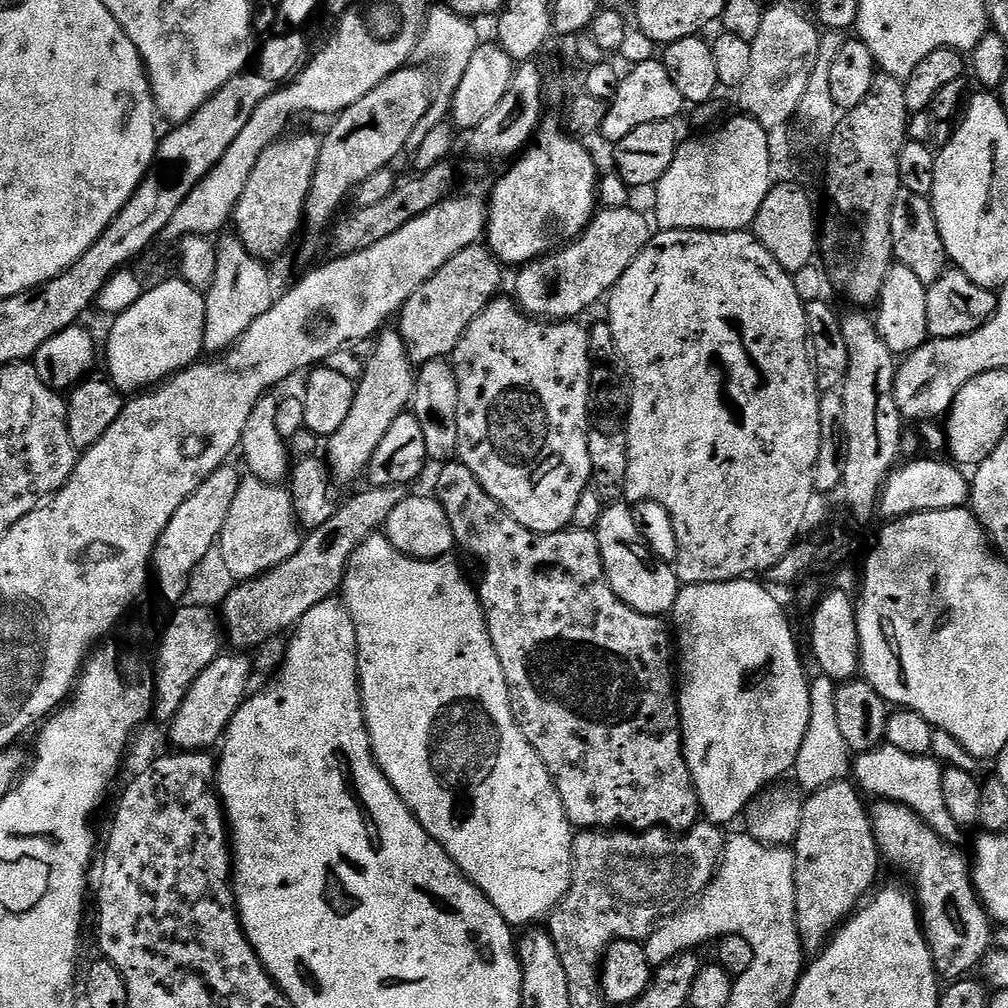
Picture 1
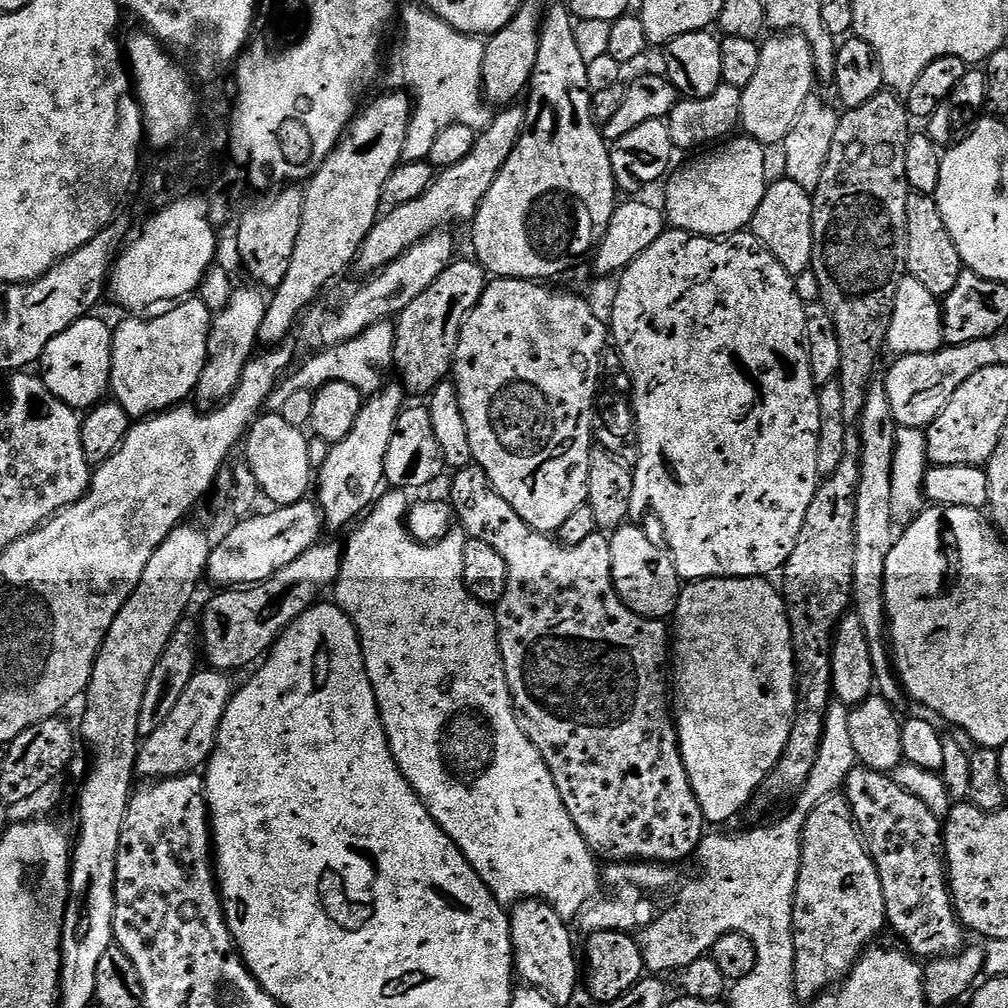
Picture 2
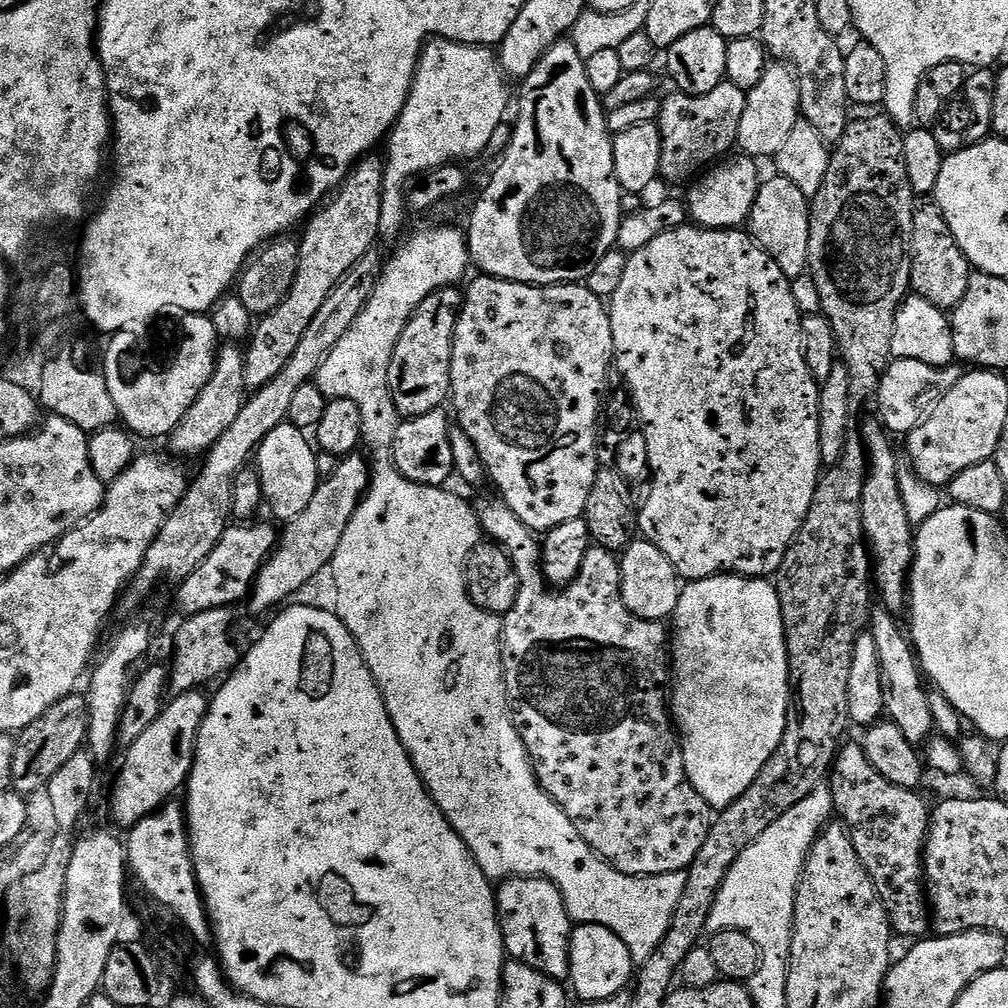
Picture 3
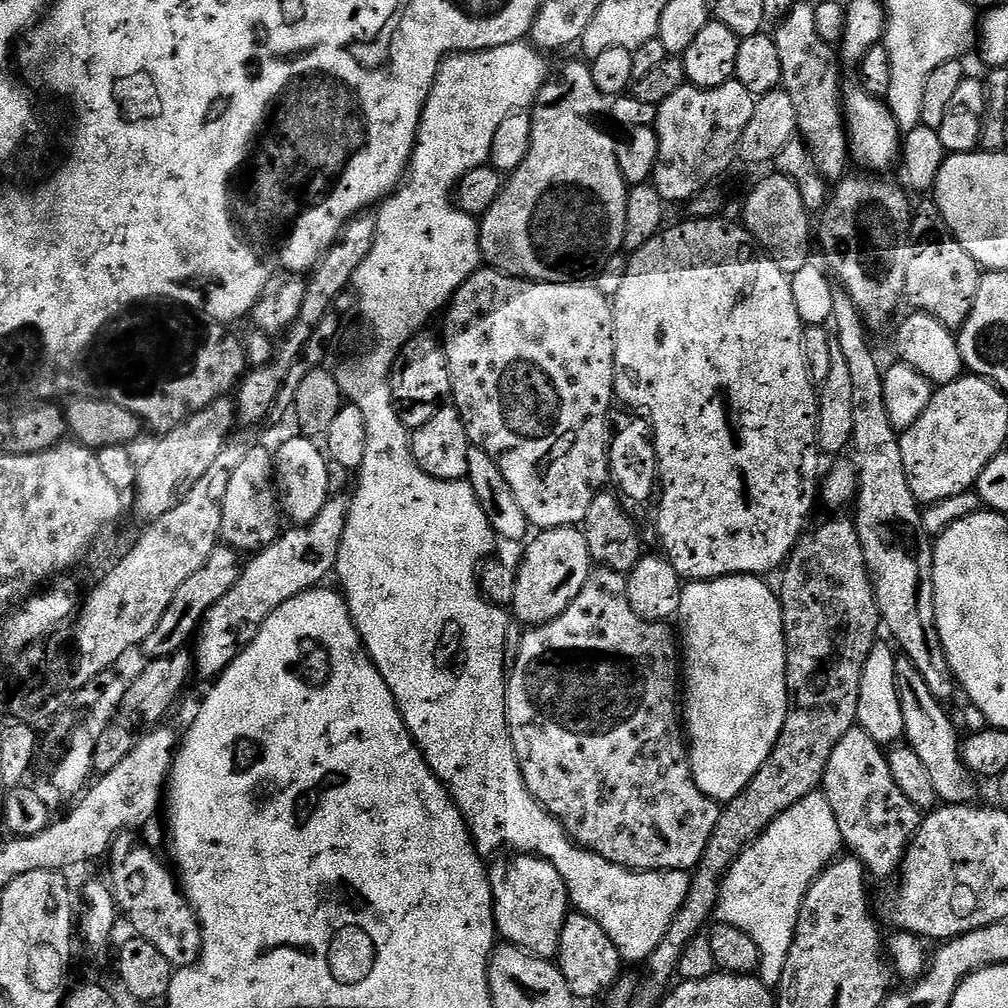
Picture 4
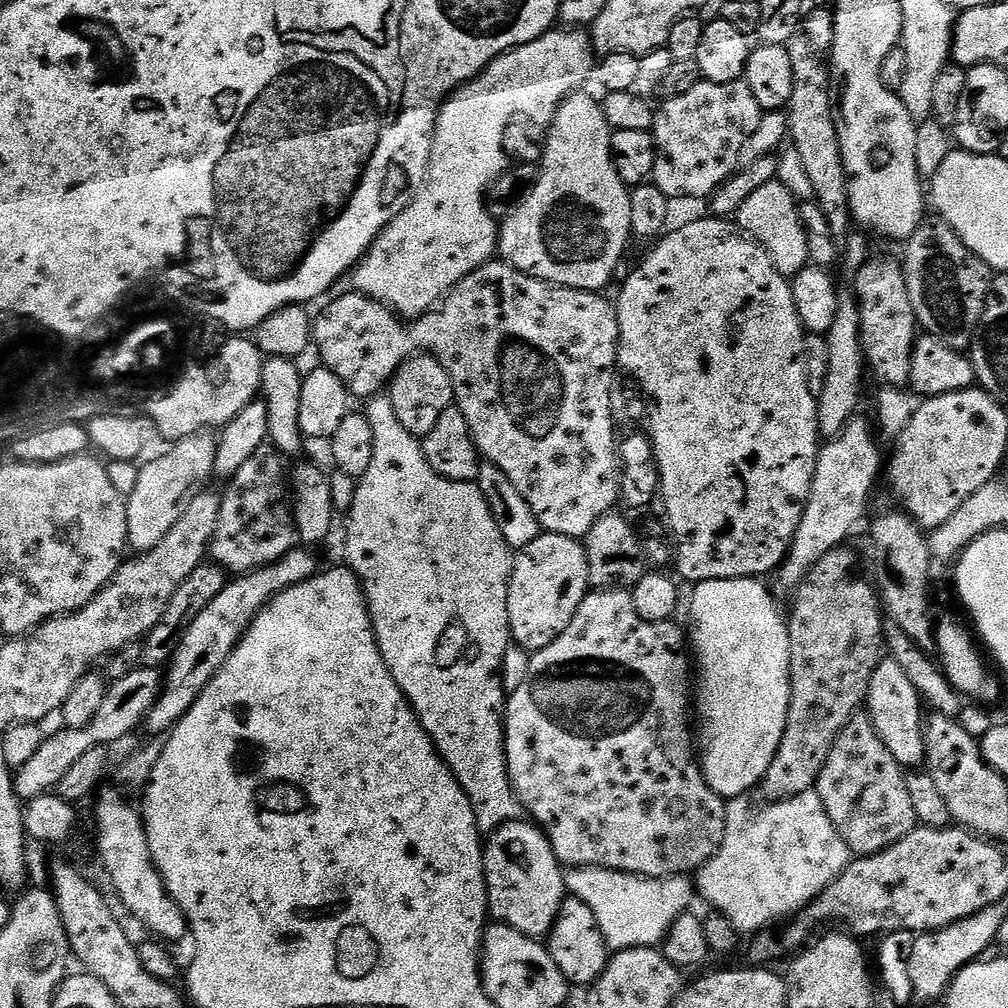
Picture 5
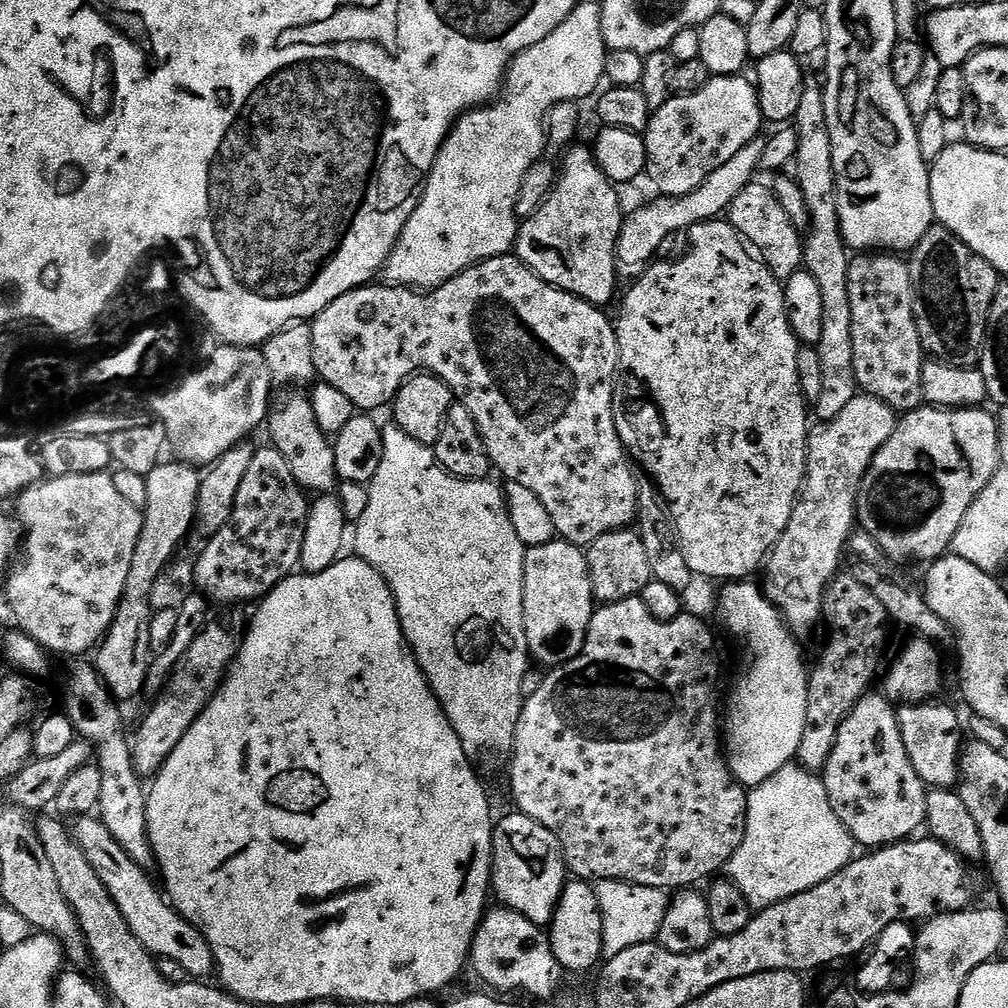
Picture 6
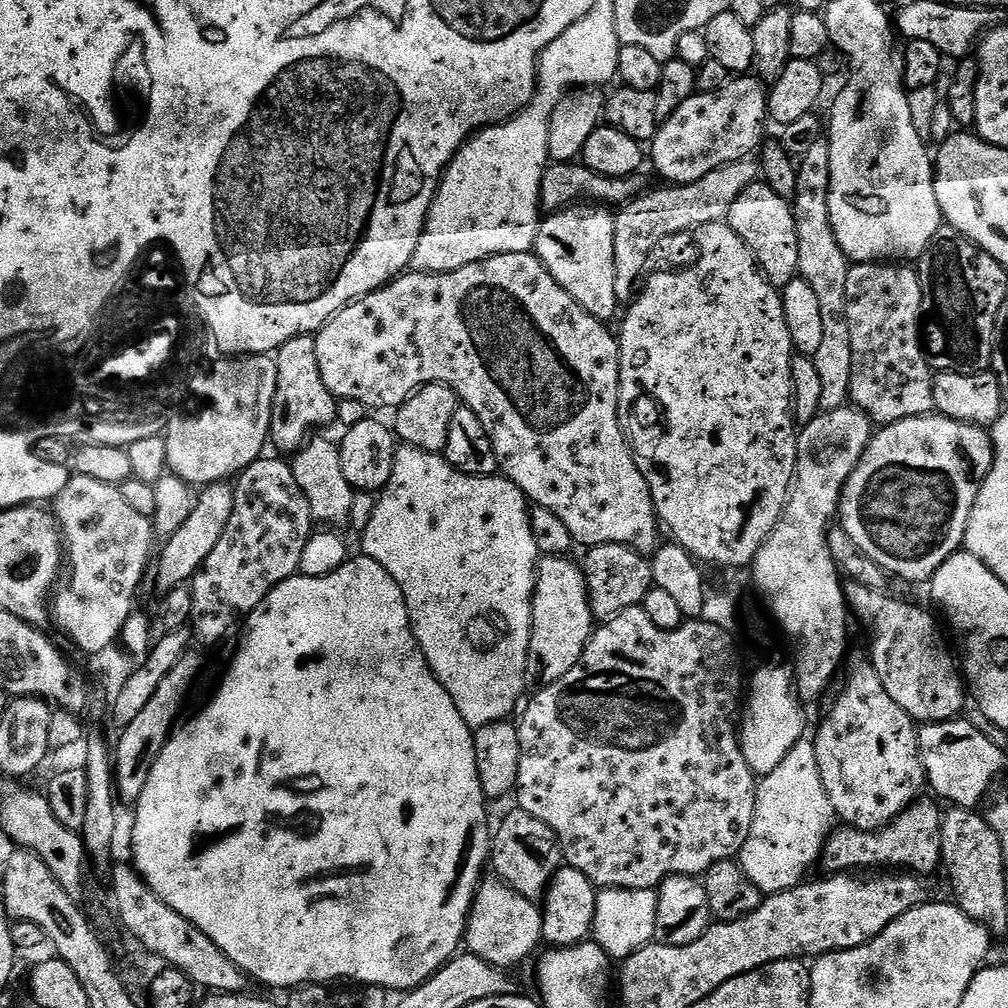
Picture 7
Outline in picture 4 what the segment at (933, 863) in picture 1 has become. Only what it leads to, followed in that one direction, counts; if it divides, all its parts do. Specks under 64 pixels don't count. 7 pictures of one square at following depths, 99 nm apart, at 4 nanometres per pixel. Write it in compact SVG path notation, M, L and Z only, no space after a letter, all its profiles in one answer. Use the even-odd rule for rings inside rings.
M851 728L834 746L822 791L844 839L843 847L855 856L869 873L895 877L908 852L908 844L920 829L921 809L914 807L910 798L898 790L890 774L885 749L866 730Z

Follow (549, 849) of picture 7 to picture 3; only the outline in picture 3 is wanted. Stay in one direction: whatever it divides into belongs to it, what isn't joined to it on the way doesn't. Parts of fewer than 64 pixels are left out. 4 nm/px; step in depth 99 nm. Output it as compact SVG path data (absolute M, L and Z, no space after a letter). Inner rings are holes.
M514 876L503 881L495 893L496 917L500 920L505 953L552 980L567 981L574 922L568 916L558 886L541 876Z

